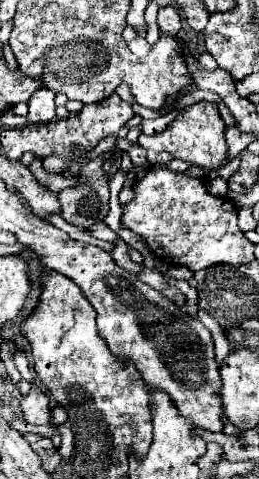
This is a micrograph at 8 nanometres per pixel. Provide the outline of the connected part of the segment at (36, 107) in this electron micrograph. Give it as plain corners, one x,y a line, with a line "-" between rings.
39,89
29,99
29,123
51,123
55,119
55,93
49,89

